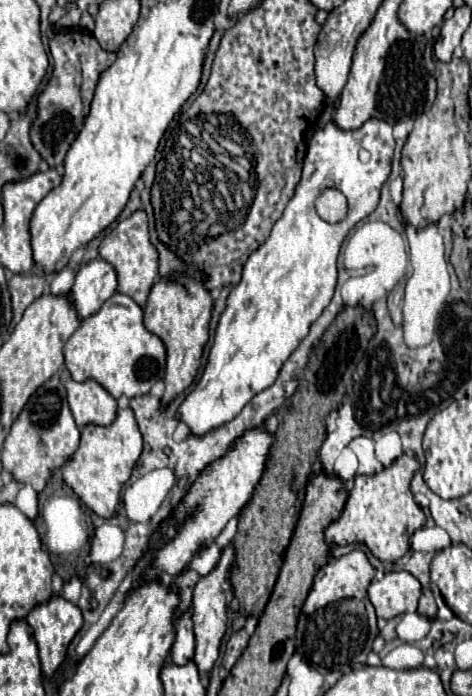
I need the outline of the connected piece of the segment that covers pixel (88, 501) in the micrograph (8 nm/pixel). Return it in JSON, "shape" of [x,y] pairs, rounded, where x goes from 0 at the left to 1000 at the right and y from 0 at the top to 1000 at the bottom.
{"shape":[[[254,586],[250,589],[250,598],[246,603],[216,615],[216,612],[182,612],[174,618],[174,629],[169,629],[169,641],[165,647],[153,652],[153,661],[131,672],[131,684],[136,684],[136,693],[157,704],[157,710],[195,733],[203,736],[208,741],[216,744],[242,744],[246,741],[246,730],[254,724],[254,704],[258,698],[271,693],[280,675],[284,675],[284,667],[292,661],[292,655],[301,652],[301,644],[305,644],[305,635],[301,635],[301,624],[292,618],[292,609],[284,603],[284,595],[275,586]]]}

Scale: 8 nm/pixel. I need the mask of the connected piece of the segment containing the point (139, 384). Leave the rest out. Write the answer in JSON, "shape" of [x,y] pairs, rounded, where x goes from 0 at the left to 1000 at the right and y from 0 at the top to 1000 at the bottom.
{"shape":[[[242,422],[220,434],[212,448],[182,457],[136,497],[140,529],[161,549],[203,546],[246,575],[254,569],[305,569],[347,543],[352,503],[335,483],[301,466],[301,443],[263,422]]]}

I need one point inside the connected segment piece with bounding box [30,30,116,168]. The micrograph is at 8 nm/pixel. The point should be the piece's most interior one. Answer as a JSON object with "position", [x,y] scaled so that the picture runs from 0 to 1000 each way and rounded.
{"position":[131,154]}

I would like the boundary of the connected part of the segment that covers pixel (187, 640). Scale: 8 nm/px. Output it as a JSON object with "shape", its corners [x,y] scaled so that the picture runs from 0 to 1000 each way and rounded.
{"shape":[[[390,882],[381,888],[381,894],[373,897],[373,920],[360,937],[360,948],[377,957],[390,957],[407,948],[415,937],[415,925],[411,925],[411,908],[407,908],[407,891],[398,882]]]}

